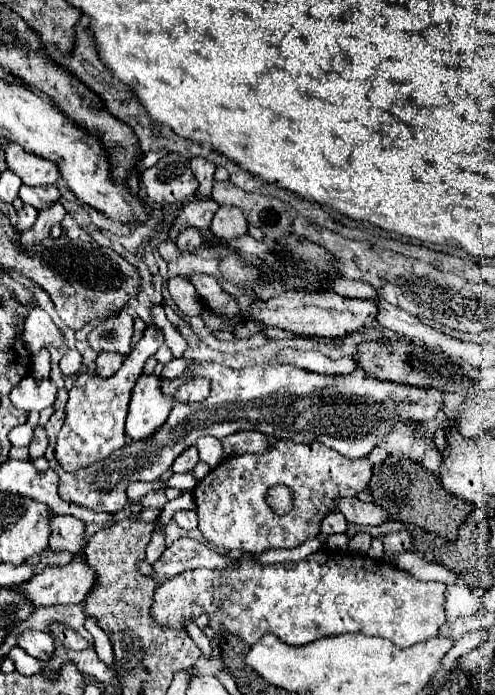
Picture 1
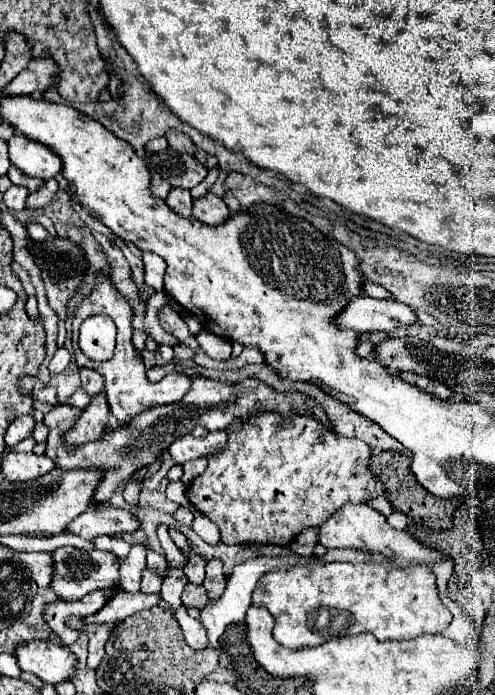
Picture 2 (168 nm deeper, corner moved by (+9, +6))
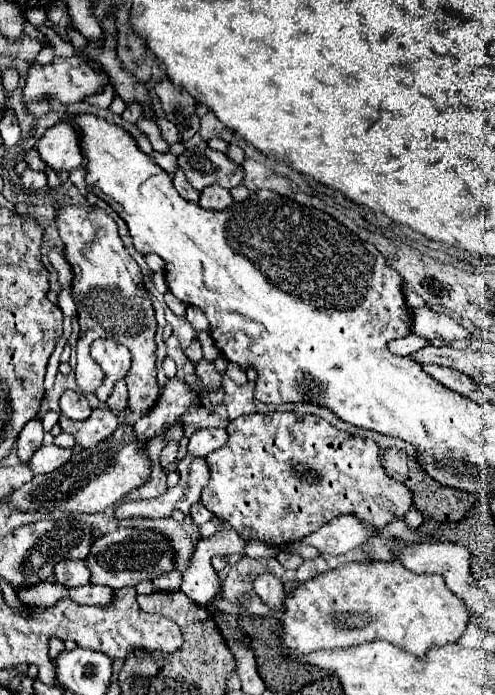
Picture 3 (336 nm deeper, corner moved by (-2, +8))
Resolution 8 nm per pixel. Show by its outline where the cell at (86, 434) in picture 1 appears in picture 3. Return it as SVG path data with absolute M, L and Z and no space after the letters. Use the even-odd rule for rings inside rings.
M206 330L198 333L195 339L202 344L202 353L205 359L212 361L220 355L220 351L217 349L209 331Z

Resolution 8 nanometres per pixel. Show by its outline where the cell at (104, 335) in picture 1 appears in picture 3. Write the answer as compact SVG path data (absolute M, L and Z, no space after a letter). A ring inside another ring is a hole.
M65 206L57 210L57 226L65 244L65 258L73 268L73 298L79 314L79 342L77 342L77 386L83 393L95 393L101 384L101 368L89 356L89 346L95 338L113 338L131 350L131 368L125 376L129 398L127 408L131 412L147 412L153 408L159 396L159 384L155 374L155 312L149 296L145 294L143 276L137 262L127 254L117 234L115 222L97 208L85 210Z

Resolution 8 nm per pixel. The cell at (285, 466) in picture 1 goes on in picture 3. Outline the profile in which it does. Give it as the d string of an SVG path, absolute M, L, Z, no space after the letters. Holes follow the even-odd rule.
M295 412L249 414L231 420L227 432L229 442L205 458L211 468L211 478L203 488L201 502L215 516L225 518L241 538L287 546L315 532L339 514L355 514L365 524L383 528L395 516L403 518L411 508L411 492L385 474L379 462L377 442L341 432L321 416L301 416Z

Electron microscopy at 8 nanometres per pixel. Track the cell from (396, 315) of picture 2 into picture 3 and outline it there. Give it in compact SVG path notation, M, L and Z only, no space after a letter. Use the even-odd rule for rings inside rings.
M411 308L411 332L423 336L427 340L441 338L441 340L455 340L467 338L467 330L459 326L445 314L439 314L431 308Z

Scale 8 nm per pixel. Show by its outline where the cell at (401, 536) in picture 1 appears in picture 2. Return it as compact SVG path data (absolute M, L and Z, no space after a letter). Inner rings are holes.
M344 504L336 514L332 514L332 518L328 518L328 522L320 524L318 544L326 546L328 550L356 548L356 550L368 550L372 554L382 554L390 558L398 568L408 568L414 564L436 564L446 560L444 554L416 542L408 532L398 532L390 528L386 518L368 504Z

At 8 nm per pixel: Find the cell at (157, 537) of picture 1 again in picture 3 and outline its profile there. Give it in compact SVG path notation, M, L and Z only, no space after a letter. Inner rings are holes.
M171 570L171 572L159 574L151 582L153 582L153 588L155 590L161 590L161 592L177 592L179 586L181 586L181 570Z

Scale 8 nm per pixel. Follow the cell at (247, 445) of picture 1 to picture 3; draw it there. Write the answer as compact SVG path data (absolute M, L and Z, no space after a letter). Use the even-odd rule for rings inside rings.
M211 428L211 430L197 430L189 438L187 450L191 456L205 458L209 452L225 446L229 440L229 434L225 428Z

